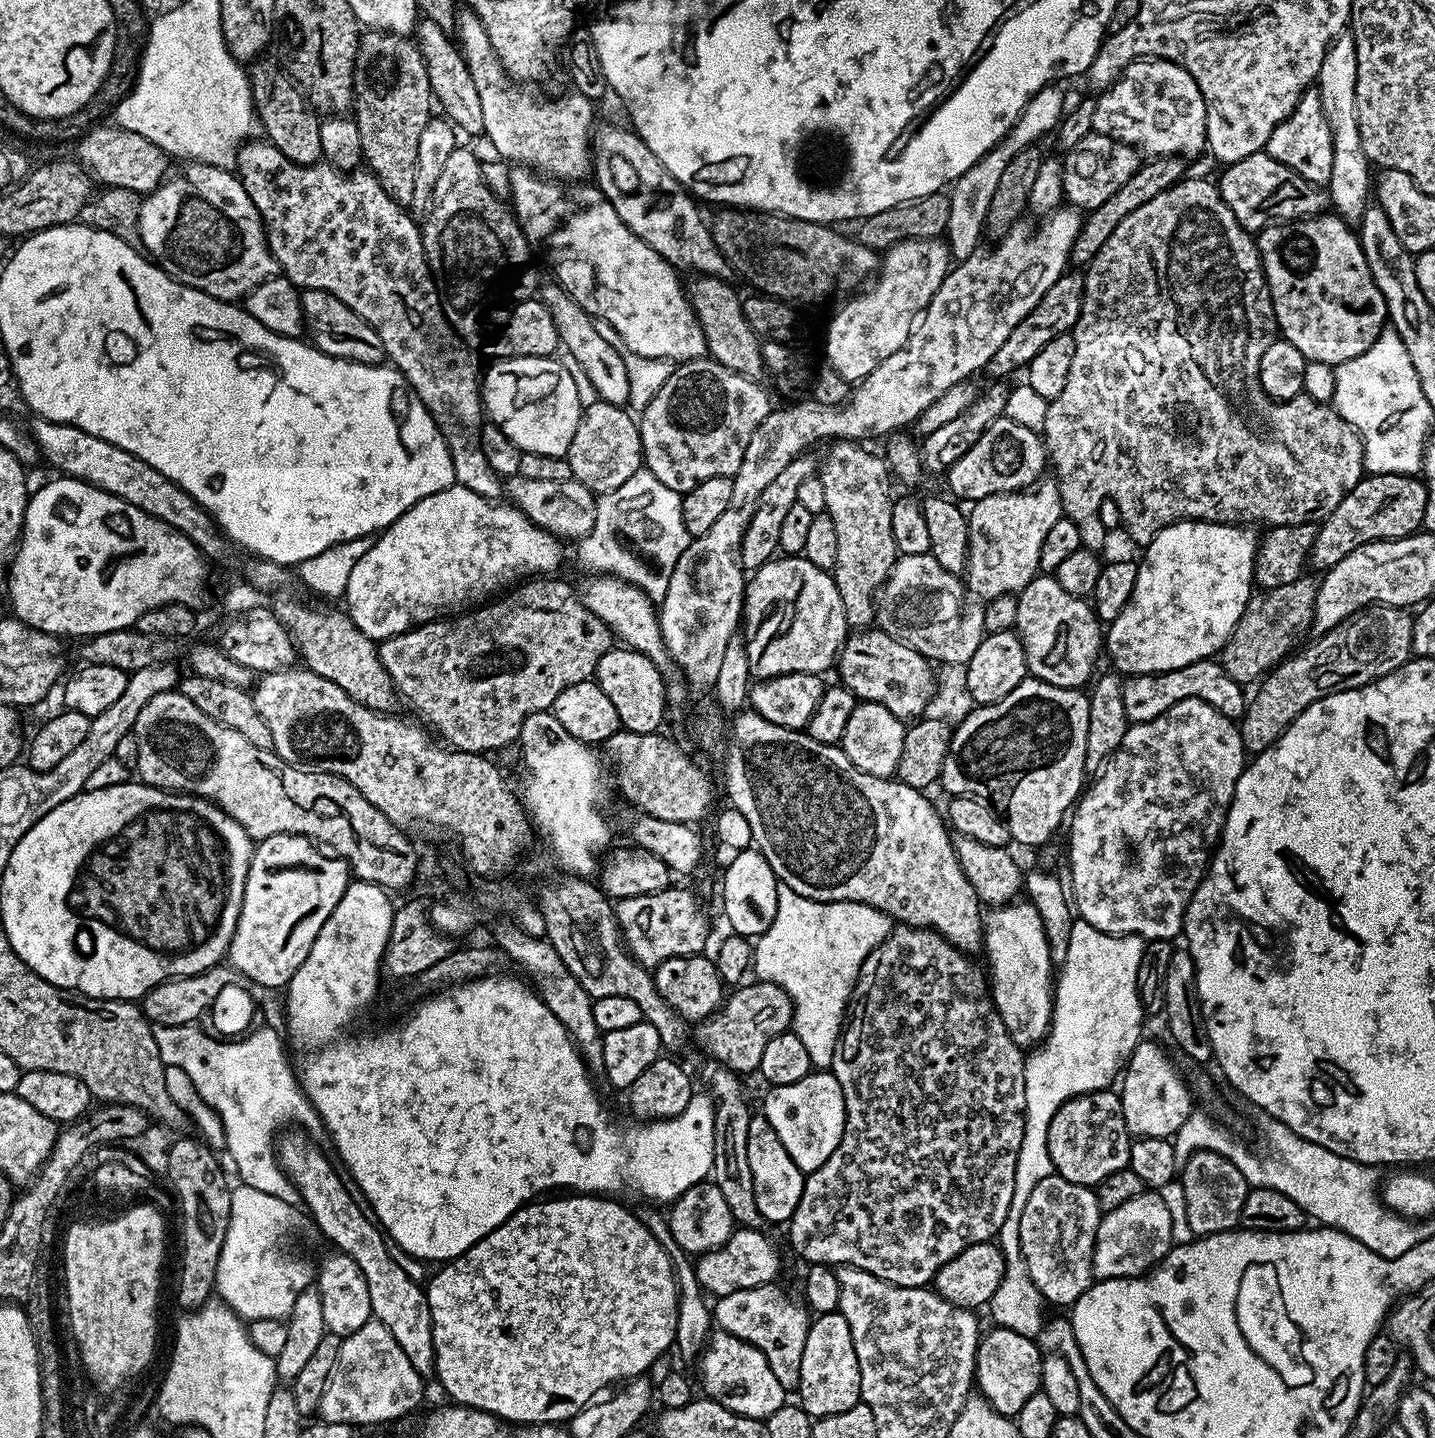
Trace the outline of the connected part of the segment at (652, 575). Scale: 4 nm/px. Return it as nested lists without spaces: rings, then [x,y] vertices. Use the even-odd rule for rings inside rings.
[[[641,468],[620,488],[597,497],[594,527],[576,546],[579,562],[590,572],[616,575],[620,580],[642,589],[653,601],[662,600],[669,588],[673,568],[692,539],[682,522],[682,500],[681,493],[670,490],[652,472]]]

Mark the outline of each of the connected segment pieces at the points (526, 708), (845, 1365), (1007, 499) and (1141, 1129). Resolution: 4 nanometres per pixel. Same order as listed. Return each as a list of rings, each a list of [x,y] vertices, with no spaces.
[[[532,578],[527,582],[517,583],[511,590],[505,591],[499,598],[493,599],[483,606],[477,606],[463,614],[453,615],[451,618],[430,620],[427,624],[418,624],[408,632],[392,636],[389,640],[379,641],[380,661],[386,670],[386,674],[390,674],[399,699],[403,703],[405,700],[414,711],[420,712],[421,718],[419,717],[419,719],[441,741],[447,742],[455,751],[492,754],[495,748],[504,748],[511,740],[513,743],[519,737],[522,722],[528,715],[532,712],[543,712],[551,709],[554,698],[558,698],[558,694],[562,694],[562,690],[566,690],[566,686],[574,686],[583,680],[593,679],[602,654],[606,654],[614,647],[614,637],[611,630],[606,626],[606,622],[602,622],[602,618],[595,616],[585,606],[583,599],[578,595],[577,589],[575,592],[566,581],[552,579],[556,578]]]
[[[839,1310],[821,1312],[809,1323],[802,1350],[798,1395],[800,1407],[813,1418],[842,1414],[842,1410],[850,1410],[861,1403],[858,1358],[850,1338],[850,1326]]]
[[[1044,478],[1035,490],[1003,492],[975,501],[967,513],[968,518],[968,562],[966,584],[981,601],[987,602],[999,596],[1020,593],[1040,572],[1042,541],[1046,533],[1064,516],[1060,501],[1060,486],[1055,479]]]
[[[1148,1038],[1141,1039],[1122,1072],[1124,1085],[1118,1088],[1122,1102],[1122,1114],[1126,1118],[1126,1126],[1133,1137],[1149,1136],[1150,1138],[1172,1138],[1193,1115],[1192,1098],[1194,1092],[1182,1077],[1176,1073],[1168,1056]]]

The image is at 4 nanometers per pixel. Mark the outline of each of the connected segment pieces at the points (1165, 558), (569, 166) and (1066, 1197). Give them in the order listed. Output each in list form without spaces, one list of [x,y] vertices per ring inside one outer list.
[[[1180,520],[1177,524],[1166,526],[1143,549],[1144,561],[1138,564],[1138,582],[1134,582],[1134,594],[1130,594],[1130,602],[1126,602],[1126,610],[1114,618],[1114,622],[1106,628],[1106,656],[1112,659],[1112,664],[1117,673],[1125,677],[1154,674],[1155,672],[1169,672],[1178,670],[1182,666],[1190,666],[1199,660],[1215,657],[1230,638],[1234,626],[1238,626],[1238,618],[1242,618],[1242,610],[1246,610],[1246,602],[1252,597],[1254,591],[1254,562],[1258,536],[1253,529],[1238,524],[1211,524],[1205,520]]]
[[[464,6],[456,13],[456,27],[454,40],[464,56],[466,66],[474,78],[474,87],[478,89],[478,98],[482,102],[482,122],[484,123],[484,136],[492,143],[492,148],[497,152],[499,159],[511,162],[516,166],[523,166],[543,174],[557,182],[584,182],[589,179],[592,172],[592,133],[598,117],[592,110],[593,101],[574,90],[568,90],[565,96],[557,100],[539,100],[532,92],[527,92],[527,87],[521,86],[513,80],[500,65],[498,54],[494,54],[494,46],[490,46],[490,34],[486,34],[486,26],[474,14],[472,9]]]
[[[1055,1174],[1042,1178],[1034,1190],[1030,1190],[1030,1198],[1026,1198],[1026,1210],[1022,1210],[1021,1222],[1021,1254],[1025,1258],[1026,1270],[1049,1305],[1065,1304],[1071,1306],[1076,1299],[1092,1287],[1092,1259],[1094,1258],[1094,1242],[1100,1225],[1100,1203],[1095,1191],[1089,1185],[1066,1182],[1066,1178]]]

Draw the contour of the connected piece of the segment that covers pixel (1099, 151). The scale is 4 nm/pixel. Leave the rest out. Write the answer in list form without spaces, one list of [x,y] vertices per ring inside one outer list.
[[[1101,132],[1090,133],[1078,146],[1067,149],[1063,153],[1064,165],[1064,197],[1071,207],[1077,210],[1091,210],[1102,206],[1110,194],[1115,194],[1139,170],[1142,156],[1131,144],[1120,140],[1111,140]]]

